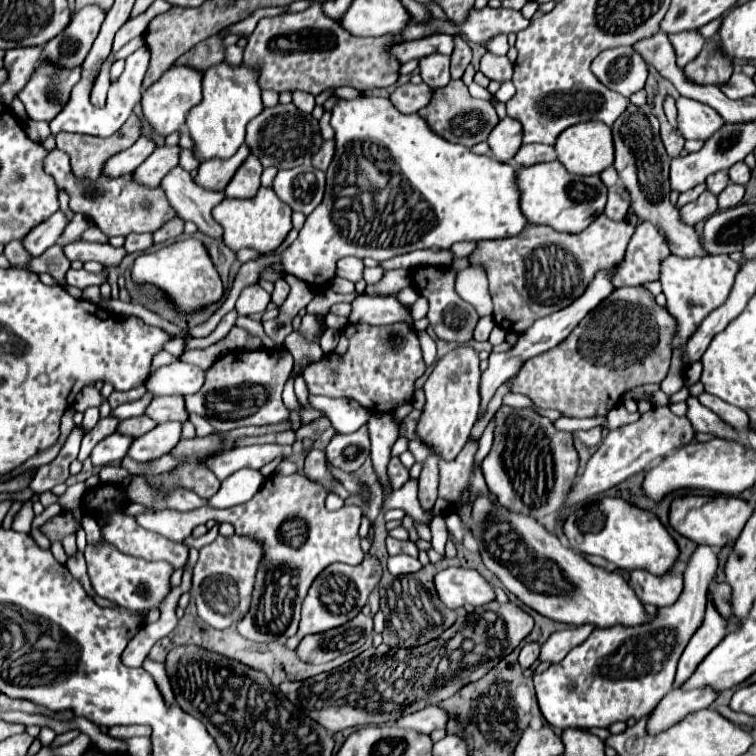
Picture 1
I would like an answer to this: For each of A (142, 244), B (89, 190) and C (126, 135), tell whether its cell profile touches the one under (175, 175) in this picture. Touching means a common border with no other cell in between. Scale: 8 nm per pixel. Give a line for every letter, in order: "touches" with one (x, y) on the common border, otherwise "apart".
A: apart
B: touches (168, 200)
C: apart

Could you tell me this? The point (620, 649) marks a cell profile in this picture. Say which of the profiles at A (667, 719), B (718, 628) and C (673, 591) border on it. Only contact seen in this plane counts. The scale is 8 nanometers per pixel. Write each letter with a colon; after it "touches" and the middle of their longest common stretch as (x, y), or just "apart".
A: touches (659, 702)
B: touches (687, 644)
C: touches (679, 595)

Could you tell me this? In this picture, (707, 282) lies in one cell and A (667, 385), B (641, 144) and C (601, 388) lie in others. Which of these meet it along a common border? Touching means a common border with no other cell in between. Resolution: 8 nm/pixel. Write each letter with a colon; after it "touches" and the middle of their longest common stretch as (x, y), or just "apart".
A: touches (680, 358)
B: touches (689, 257)
C: touches (675, 326)

